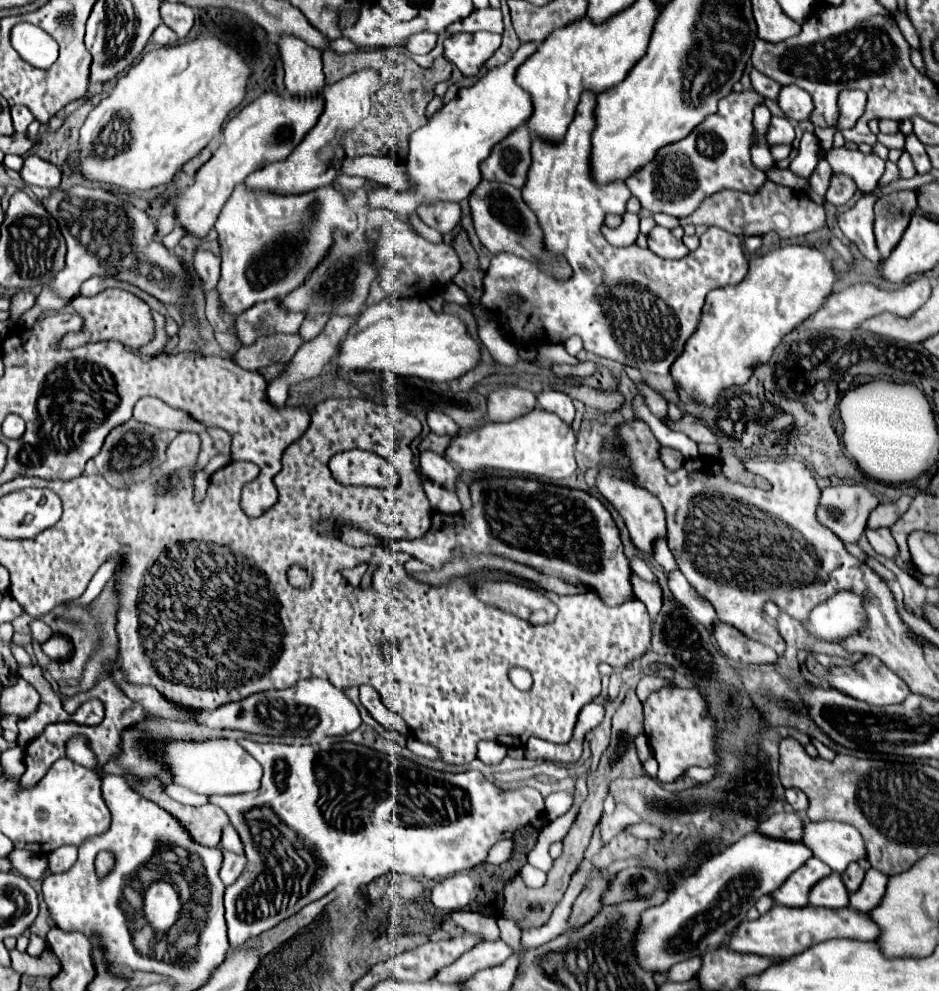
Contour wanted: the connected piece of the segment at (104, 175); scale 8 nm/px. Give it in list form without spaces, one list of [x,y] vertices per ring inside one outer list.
[[[202,31],[194,41],[184,45],[146,51],[142,59],[118,79],[114,91],[86,117],[80,129],[78,171],[88,179],[108,183],[130,193],[170,183],[174,173],[186,161],[196,157],[216,133],[220,133],[228,113],[242,103],[250,75],[252,69],[246,59],[234,47],[216,39],[210,31]]]

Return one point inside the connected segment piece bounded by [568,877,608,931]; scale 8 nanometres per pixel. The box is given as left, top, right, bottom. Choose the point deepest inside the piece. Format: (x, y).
(587, 903)

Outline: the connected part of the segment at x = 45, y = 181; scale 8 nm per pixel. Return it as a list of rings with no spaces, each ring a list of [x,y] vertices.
[[[30,155],[24,161],[20,175],[26,181],[26,185],[36,185],[46,189],[58,189],[62,181],[62,171],[56,165],[40,159],[38,155]]]

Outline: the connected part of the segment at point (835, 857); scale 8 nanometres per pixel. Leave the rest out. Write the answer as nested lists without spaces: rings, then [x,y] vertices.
[[[804,821],[804,835],[802,835],[800,841],[812,851],[814,857],[822,859],[836,873],[842,873],[848,867],[848,863],[866,857],[862,835],[854,827],[838,823],[838,821],[820,821],[820,823]]]

